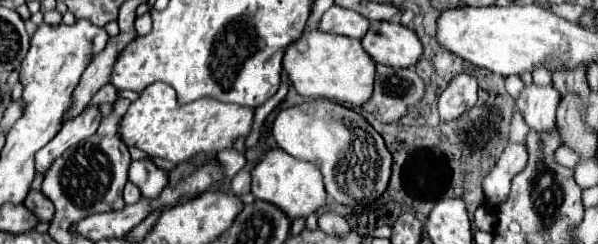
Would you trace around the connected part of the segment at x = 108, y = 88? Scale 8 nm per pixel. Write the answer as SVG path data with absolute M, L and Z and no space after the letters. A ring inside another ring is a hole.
M108 83L104 85L100 90L92 97L89 105L99 105L102 102L108 102L112 105L116 101L118 95L118 91L111 85L111 83Z

